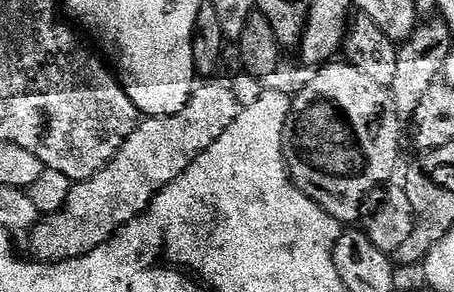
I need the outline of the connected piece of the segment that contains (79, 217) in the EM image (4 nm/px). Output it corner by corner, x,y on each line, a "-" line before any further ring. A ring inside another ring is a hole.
215,77
204,79
207,81
203,83
200,81
193,91
190,92
187,103
178,111
161,116
144,117
134,127
133,132
116,145
115,151
108,157
110,160
94,176
89,176
86,180
79,181
70,190
69,194
67,192
67,199
64,201
60,211
42,215
38,219
31,229
31,235
33,235
33,248
38,252
36,255
42,261
56,262
66,257
76,256
86,247
84,244
100,228
107,227
116,216
126,215
125,217
128,217
134,210
148,209
149,203
173,181
175,176
180,174
193,161
198,152
201,152
207,146
211,146
211,142
215,138
219,138
219,134
237,116
239,103
237,104
237,96
232,84
225,78

